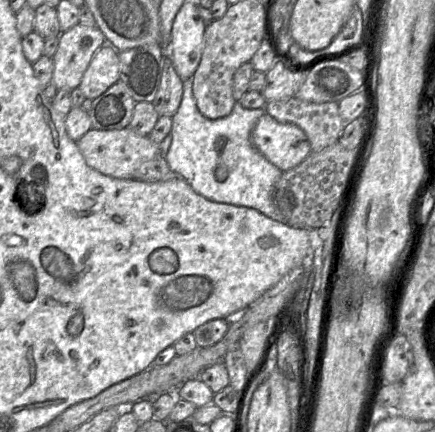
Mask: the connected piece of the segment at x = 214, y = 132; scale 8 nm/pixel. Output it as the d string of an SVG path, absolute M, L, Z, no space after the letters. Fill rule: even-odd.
M192 78L187 79L183 82L179 108L171 117L172 141L164 158L170 170L202 197L216 203L253 208L273 220L286 223L286 218L272 200L273 187L282 171L267 160L251 140L252 130L264 113L264 108L246 109L235 102L228 116L209 120L199 112L192 92ZM222 139L225 139L223 148L220 147ZM219 164L228 171L224 182L215 179L215 170Z

